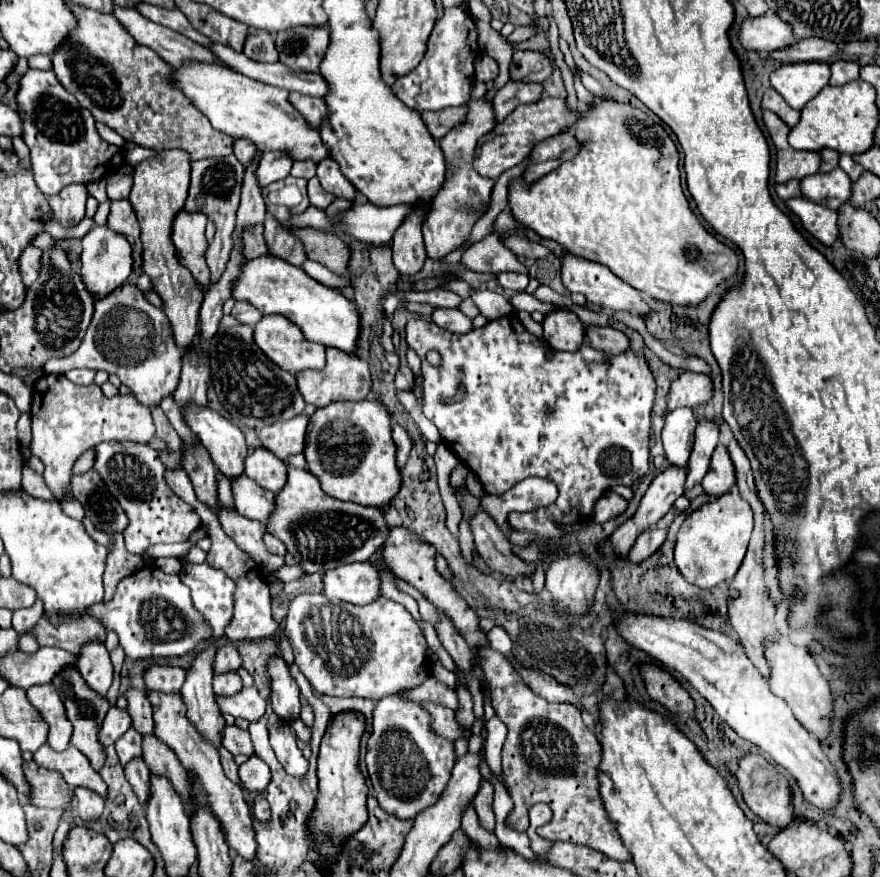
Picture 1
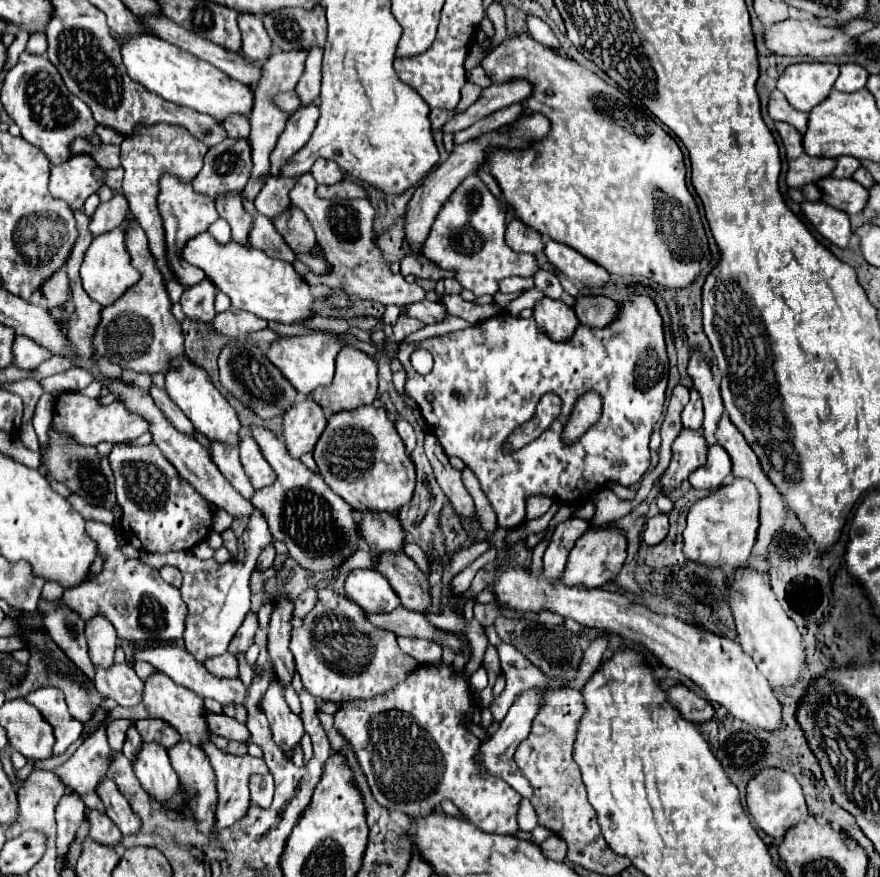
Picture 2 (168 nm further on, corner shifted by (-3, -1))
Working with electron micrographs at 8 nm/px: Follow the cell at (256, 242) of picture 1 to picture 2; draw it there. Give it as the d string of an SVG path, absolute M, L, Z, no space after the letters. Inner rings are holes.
M226 192L226 194L218 196L214 202L216 202L218 214L224 220L228 220L228 224L232 226L232 240L248 244L248 232L250 232L254 218L244 212L240 194L238 192Z

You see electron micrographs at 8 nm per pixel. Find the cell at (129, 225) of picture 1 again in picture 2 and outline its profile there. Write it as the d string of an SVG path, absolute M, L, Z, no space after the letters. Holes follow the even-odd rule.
M134 222L126 224L126 248L132 256L132 266L142 272L142 278L118 302L114 302L114 306L106 306L102 310L102 320L94 336L94 358L98 360L106 356L122 368L130 368L136 372L166 372L170 358L184 356L182 328L170 312L172 302L166 292L166 282L156 266L152 252L148 250L146 234Z

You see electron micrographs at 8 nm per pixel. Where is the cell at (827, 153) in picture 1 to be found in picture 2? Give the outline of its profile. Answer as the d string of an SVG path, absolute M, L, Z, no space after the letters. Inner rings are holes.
M840 156L836 162L838 162L838 166L832 172L834 178L852 178L852 174L862 166L860 160L856 160L852 156Z

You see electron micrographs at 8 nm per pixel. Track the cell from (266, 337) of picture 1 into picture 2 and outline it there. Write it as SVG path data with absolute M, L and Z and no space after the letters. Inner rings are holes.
M318 332L310 336L280 338L266 350L268 360L282 372L282 376L296 388L296 392L310 396L318 386L330 386L334 378L334 360L342 350L340 340L330 332Z

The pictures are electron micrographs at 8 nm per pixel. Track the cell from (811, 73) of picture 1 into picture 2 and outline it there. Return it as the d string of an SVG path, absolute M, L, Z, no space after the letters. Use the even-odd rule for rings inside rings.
M830 62L792 64L778 78L778 90L788 98L792 108L810 112L830 94L838 74L838 64Z

